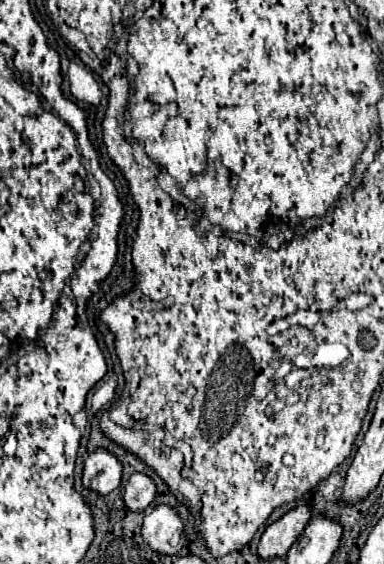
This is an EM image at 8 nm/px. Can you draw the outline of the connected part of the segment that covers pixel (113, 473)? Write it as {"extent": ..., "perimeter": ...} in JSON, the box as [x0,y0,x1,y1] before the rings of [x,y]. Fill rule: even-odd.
{"extent":[83,449,123,495],"perimeter":[[[97,449],[85,461],[83,487],[91,489],[99,495],[107,495],[119,487],[121,471],[123,471],[123,467],[115,455],[111,455],[105,449]]]}

